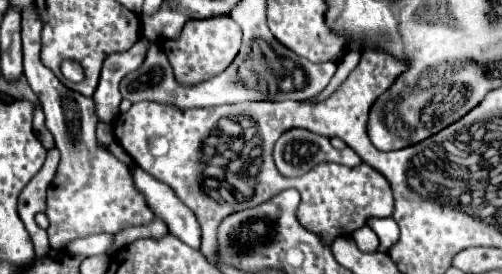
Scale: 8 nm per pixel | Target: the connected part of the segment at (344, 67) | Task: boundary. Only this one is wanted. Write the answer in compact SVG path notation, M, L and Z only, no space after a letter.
M357 49L350 50L338 61L337 71L328 86L317 97L308 98L308 102L320 102L327 99L345 81L350 72L357 66L360 54Z

